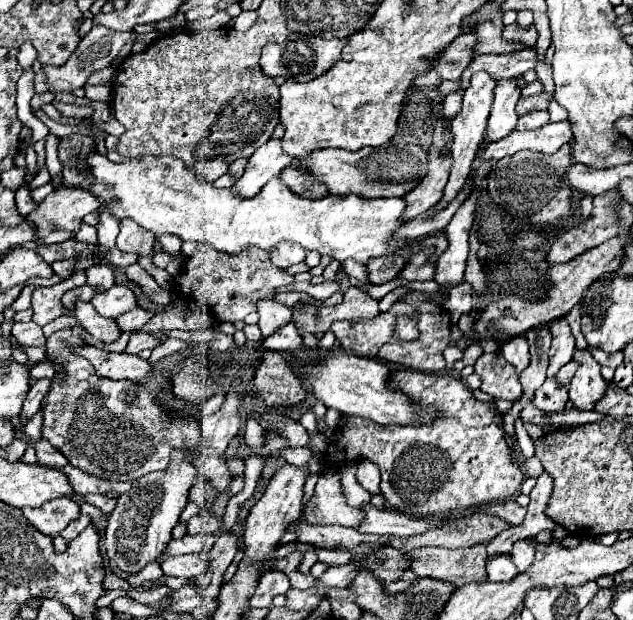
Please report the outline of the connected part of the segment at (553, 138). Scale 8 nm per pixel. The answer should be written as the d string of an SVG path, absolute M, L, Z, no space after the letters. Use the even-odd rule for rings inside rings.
M549 122L545 126L541 126L541 130L531 130L531 132L519 132L513 130L509 136L505 136L503 140L493 142L493 146L489 144L483 158L477 158L473 162L473 166L477 166L481 160L501 160L505 156L513 156L515 152L521 150L537 150L543 154L553 154L555 150L559 150L563 144L569 144L573 140L573 132L569 122Z

